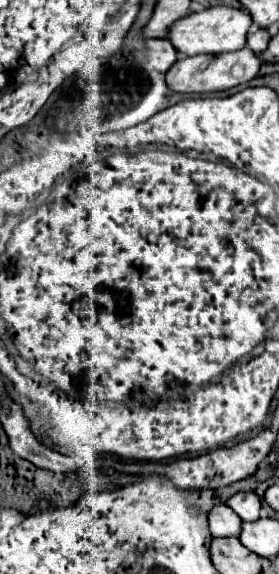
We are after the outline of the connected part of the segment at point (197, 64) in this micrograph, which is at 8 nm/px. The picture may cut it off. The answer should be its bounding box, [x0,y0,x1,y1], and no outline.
[166,47,262,93]

